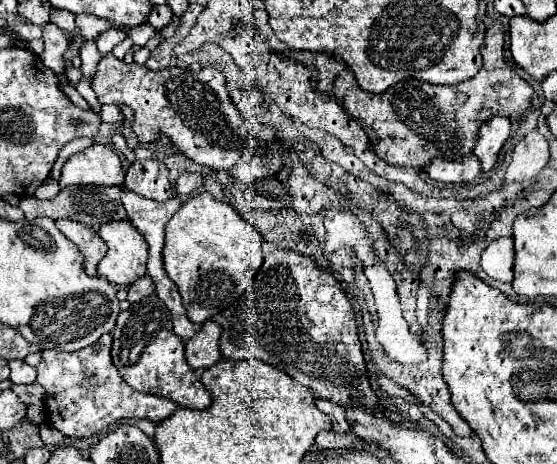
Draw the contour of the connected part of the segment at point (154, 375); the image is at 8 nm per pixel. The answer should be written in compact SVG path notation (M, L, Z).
M156 295L144 297L140 303L134 303L130 309L120 313L114 329L112 361L118 367L122 379L142 393L174 399L186 409L202 411L210 407L210 393L186 363L184 343L172 331L172 315Z

